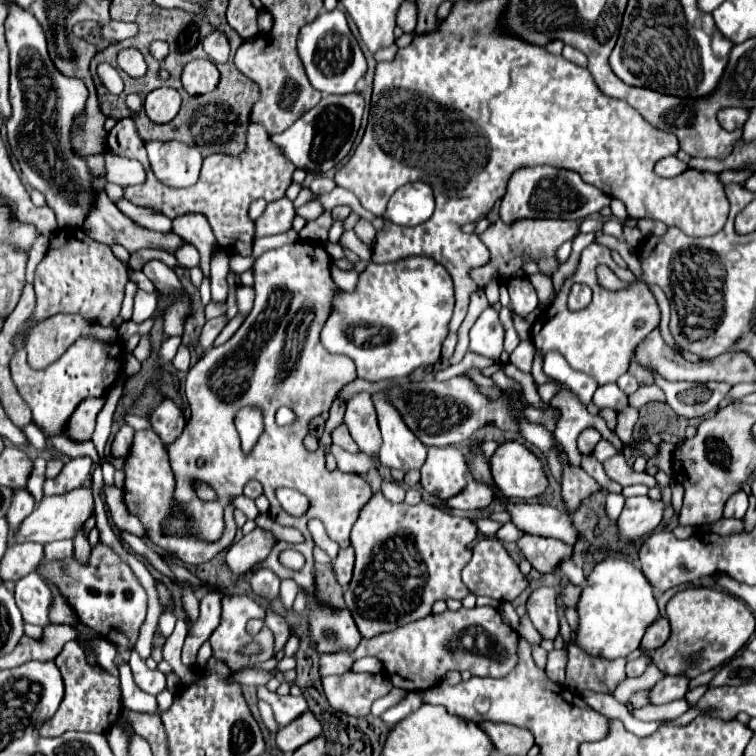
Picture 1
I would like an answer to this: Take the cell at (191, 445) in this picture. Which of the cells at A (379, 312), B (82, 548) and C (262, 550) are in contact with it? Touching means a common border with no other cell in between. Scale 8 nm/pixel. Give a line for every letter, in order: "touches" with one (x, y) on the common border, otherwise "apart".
A: touches (323, 343)
B: apart
C: touches (267, 555)

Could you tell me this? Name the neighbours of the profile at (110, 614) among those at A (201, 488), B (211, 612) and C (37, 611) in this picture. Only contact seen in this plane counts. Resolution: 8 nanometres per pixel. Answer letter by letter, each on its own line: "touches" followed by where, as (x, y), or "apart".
A: apart
B: apart
C: touches (43, 579)

